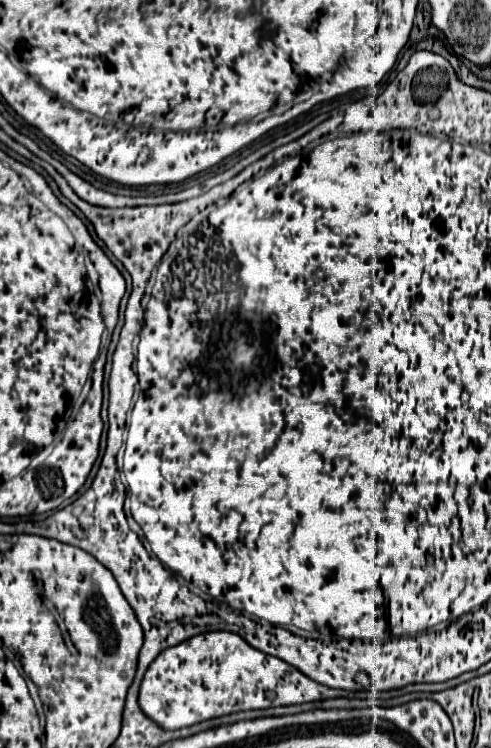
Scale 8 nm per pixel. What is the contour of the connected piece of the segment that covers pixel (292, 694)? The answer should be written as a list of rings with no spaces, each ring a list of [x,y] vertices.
[[[210,631],[164,649],[148,667],[140,685],[138,705],[146,717],[166,731],[190,727],[238,711],[312,703],[354,693],[330,689],[300,673],[286,661],[250,647],[230,631]]]

